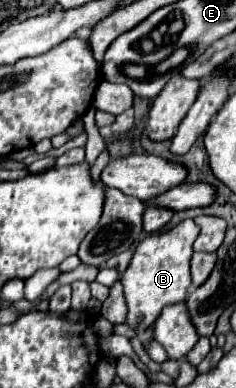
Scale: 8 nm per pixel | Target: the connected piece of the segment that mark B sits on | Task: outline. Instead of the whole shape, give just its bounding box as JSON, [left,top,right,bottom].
[121,220,199,334]

